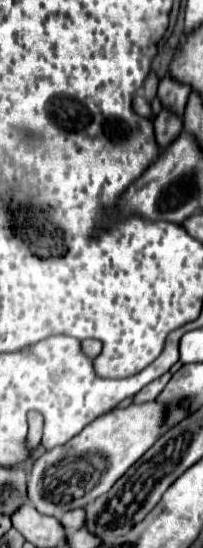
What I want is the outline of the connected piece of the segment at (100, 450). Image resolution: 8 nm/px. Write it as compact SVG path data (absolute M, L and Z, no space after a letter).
M156 401L112 409L94 419L66 445L40 455L28 473L28 501L42 513L60 517L66 511L82 509L104 495L126 473L162 433L164 413Z

